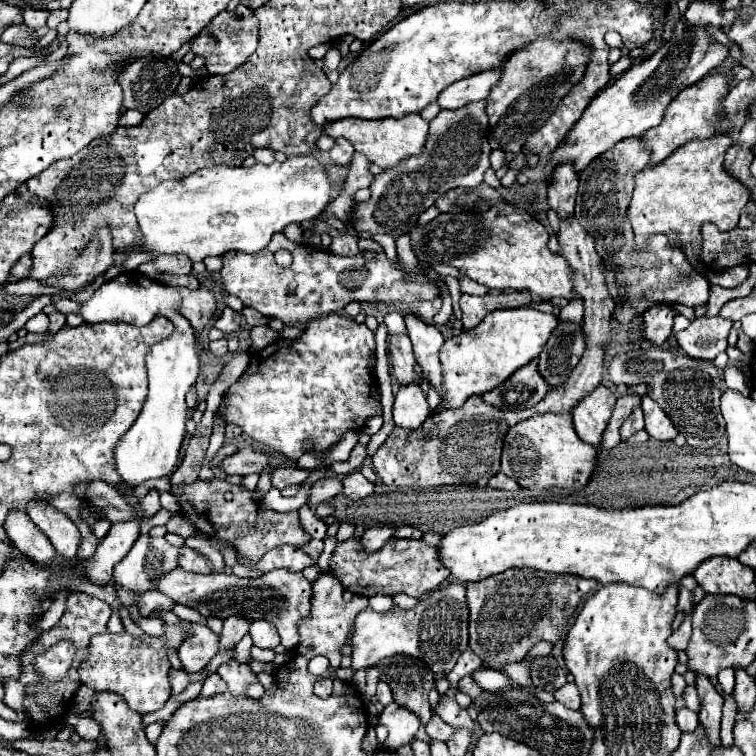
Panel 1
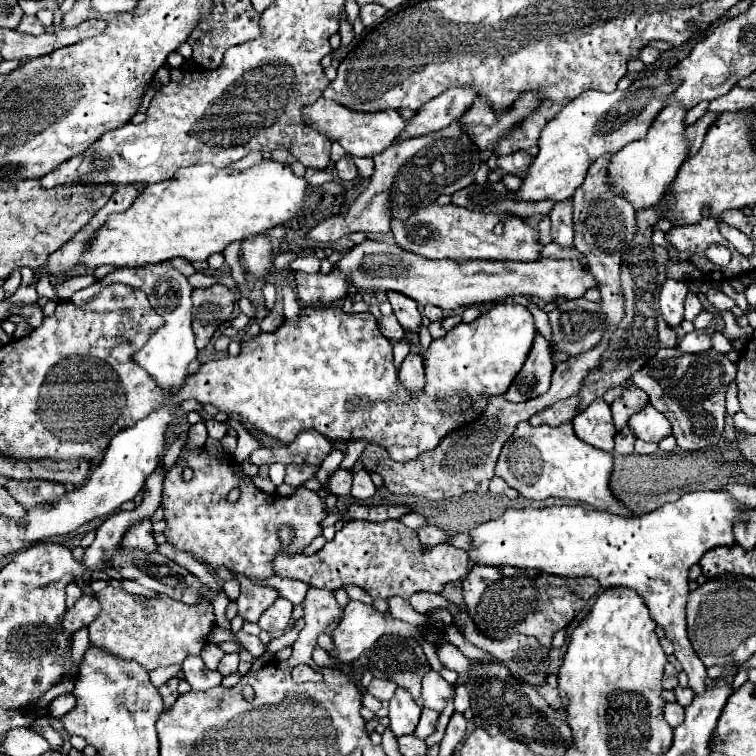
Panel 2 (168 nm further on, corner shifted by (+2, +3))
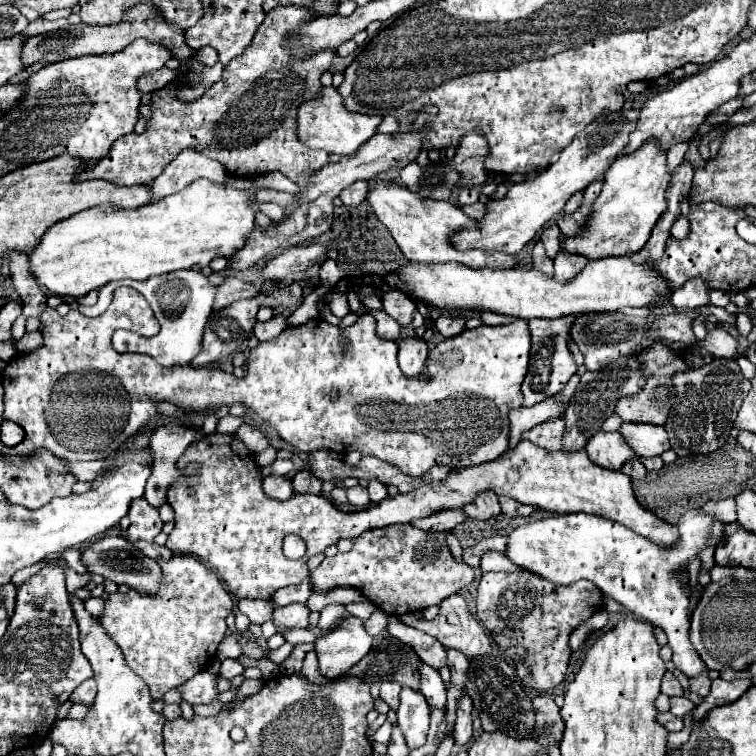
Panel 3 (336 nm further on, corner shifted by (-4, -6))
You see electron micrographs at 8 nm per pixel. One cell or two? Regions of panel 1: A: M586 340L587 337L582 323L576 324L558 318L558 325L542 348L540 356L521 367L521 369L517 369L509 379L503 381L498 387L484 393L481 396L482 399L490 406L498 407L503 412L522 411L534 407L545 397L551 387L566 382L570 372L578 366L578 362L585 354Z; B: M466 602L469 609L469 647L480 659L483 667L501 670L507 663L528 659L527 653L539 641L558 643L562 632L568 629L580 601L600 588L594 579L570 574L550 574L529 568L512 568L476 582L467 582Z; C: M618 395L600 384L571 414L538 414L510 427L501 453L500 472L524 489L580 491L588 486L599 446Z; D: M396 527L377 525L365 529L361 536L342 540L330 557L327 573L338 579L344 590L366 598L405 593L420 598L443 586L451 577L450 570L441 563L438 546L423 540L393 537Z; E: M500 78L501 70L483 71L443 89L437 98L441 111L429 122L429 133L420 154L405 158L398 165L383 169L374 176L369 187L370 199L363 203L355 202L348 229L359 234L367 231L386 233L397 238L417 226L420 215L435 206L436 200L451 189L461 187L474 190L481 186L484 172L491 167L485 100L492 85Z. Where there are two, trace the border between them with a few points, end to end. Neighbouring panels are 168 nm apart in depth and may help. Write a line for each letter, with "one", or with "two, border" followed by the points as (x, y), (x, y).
A: two, border (537, 357), (538, 371), (550, 387)
B: one
C: two, border (571, 414), (575, 432), (584, 441), (598, 448)
D: two, border (361, 535), (361, 542), (368, 551), (376, 550), (392, 537)
E: two, border (484, 100), (468, 102), (455, 110), (441, 109)

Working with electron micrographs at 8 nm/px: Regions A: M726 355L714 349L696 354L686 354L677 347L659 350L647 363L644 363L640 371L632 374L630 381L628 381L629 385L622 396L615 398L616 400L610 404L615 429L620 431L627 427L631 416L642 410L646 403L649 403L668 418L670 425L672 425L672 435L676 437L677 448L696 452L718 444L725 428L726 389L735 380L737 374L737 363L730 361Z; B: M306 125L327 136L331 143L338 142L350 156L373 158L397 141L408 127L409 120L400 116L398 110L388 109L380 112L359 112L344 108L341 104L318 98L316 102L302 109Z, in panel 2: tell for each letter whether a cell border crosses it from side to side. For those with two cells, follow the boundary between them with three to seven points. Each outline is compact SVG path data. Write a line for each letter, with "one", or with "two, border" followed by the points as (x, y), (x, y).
A: two, border (629, 383), (631, 382), (639, 387), (645, 393), (649, 402)
B: one

